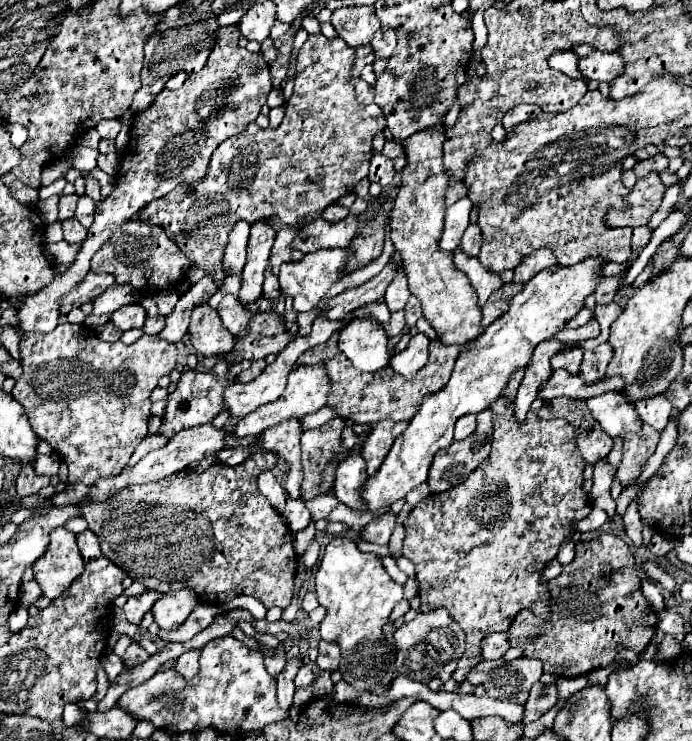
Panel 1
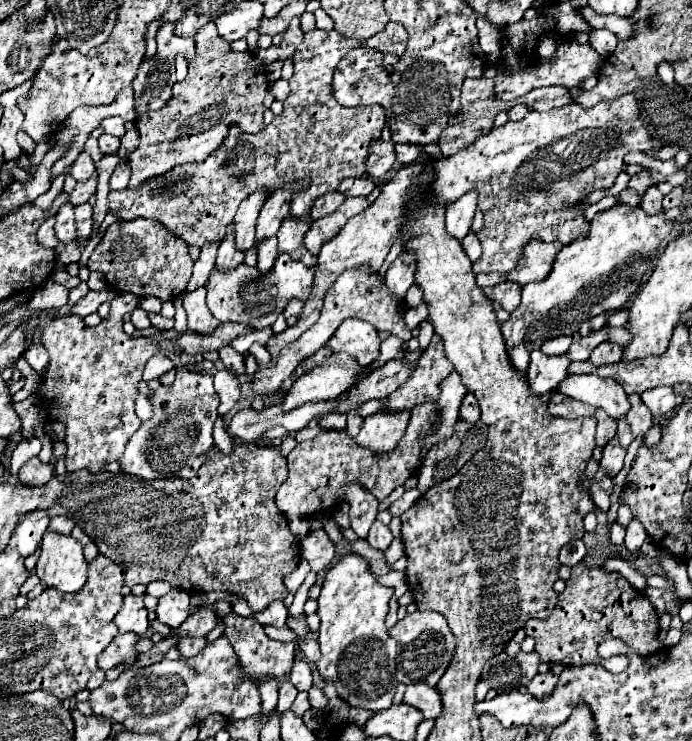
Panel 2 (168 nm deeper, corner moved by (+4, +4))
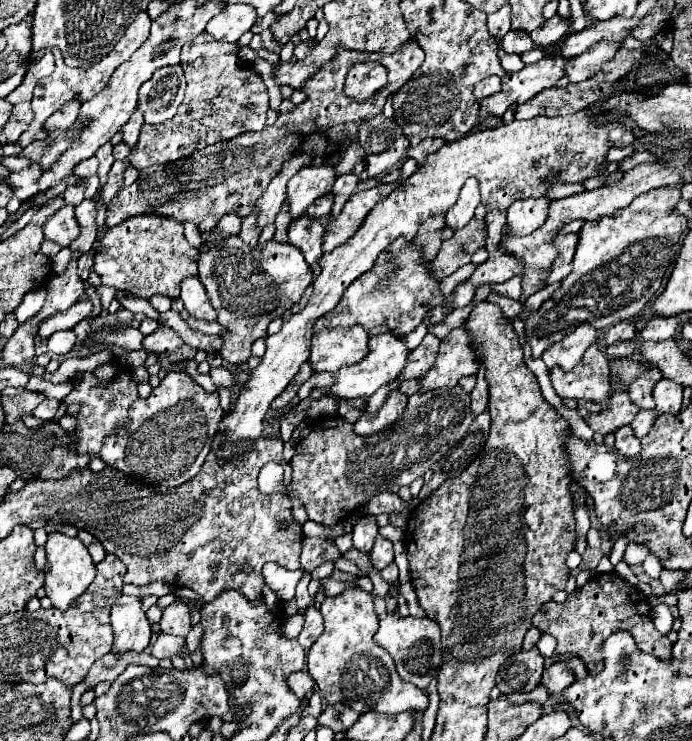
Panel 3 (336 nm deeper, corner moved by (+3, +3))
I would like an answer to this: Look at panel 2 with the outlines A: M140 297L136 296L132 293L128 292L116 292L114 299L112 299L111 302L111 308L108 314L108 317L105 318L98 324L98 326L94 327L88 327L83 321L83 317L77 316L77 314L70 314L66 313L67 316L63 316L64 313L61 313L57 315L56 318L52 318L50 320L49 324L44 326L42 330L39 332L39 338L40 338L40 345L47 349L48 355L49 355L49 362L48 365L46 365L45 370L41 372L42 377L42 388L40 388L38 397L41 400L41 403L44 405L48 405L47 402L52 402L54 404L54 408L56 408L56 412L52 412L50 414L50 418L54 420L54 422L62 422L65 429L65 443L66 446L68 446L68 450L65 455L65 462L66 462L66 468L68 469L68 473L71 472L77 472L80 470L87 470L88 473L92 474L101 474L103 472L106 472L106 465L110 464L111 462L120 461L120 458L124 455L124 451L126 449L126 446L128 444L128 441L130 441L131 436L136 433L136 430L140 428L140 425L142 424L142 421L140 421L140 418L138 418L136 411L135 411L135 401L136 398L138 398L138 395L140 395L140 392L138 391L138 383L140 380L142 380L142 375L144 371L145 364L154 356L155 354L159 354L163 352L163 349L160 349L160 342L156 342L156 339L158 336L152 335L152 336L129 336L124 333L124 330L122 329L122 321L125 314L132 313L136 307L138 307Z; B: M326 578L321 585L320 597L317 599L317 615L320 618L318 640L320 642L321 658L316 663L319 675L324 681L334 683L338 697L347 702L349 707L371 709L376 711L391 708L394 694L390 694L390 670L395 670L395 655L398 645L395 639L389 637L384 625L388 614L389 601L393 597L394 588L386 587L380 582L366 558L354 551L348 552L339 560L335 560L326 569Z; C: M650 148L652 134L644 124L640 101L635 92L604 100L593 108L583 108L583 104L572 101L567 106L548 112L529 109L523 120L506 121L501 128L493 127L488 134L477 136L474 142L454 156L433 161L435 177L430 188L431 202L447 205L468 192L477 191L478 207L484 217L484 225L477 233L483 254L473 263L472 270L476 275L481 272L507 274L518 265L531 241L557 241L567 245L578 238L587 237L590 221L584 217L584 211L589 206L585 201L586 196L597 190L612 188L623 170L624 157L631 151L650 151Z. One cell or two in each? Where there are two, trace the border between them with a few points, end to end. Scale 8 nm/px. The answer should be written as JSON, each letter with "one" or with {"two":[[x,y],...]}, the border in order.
{"A":"one","B":"one","C":"one"}

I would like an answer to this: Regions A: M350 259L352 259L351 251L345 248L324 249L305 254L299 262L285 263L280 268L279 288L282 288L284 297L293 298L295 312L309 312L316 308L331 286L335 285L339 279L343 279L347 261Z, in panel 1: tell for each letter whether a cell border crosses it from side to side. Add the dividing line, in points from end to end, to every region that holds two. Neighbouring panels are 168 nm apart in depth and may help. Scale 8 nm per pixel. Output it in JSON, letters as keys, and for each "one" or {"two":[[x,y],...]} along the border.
{"A":"one"}

